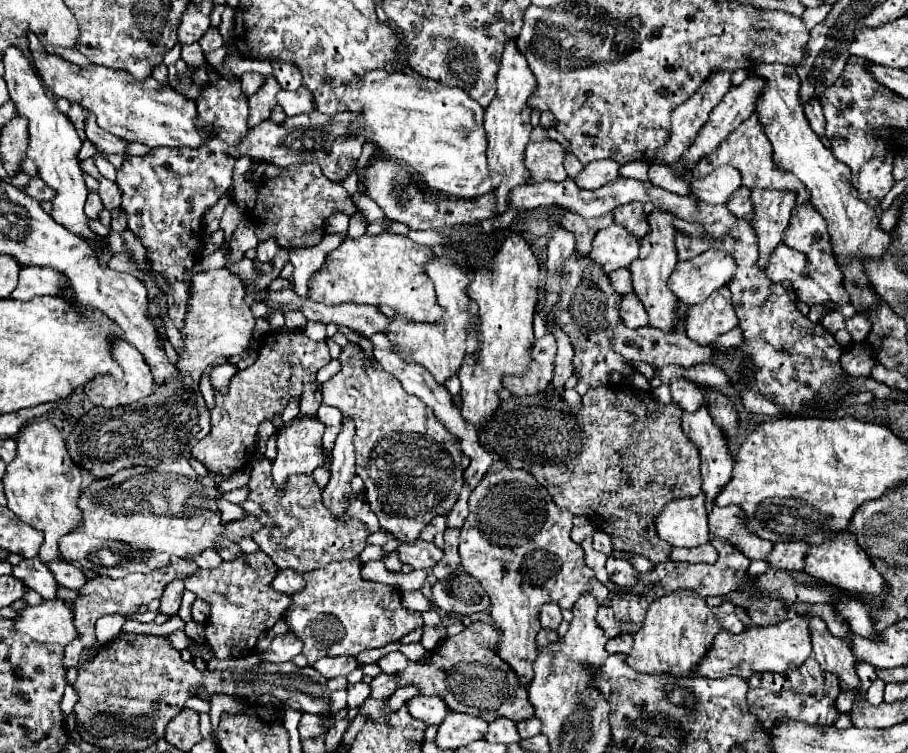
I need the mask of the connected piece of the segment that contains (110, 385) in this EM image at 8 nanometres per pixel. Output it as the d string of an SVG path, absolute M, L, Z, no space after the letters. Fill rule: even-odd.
M118 336L118 338L112 340L110 352L112 352L114 360L120 364L120 368L124 370L124 378L122 378L122 380L116 380L116 378L110 376L110 374L94 376L94 378L84 386L86 396L88 396L96 406L104 406L104 408L114 408L114 406L118 406L118 404L134 404L134 402L138 402L140 398L148 396L148 394L154 390L154 380L152 380L152 374L150 374L150 368L148 368L148 364L146 364L146 360L142 360L142 354L136 352L136 348L130 346L122 336Z

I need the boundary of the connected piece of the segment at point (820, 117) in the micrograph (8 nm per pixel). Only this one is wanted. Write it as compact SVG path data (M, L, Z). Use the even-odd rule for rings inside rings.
M810 100L810 104L804 104L804 112L806 112L806 118L812 124L810 128L816 132L816 136L824 136L826 130L824 130L824 114L822 114L820 102Z

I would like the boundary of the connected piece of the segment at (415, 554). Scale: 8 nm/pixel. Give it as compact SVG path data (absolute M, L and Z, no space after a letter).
M414 540L412 544L400 544L396 552L402 564L410 564L412 568L424 568L424 570L430 570L432 564L436 564L442 558L440 548L422 540Z

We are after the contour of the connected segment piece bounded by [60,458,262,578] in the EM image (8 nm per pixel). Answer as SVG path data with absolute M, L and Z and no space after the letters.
M186 458L140 464L124 468L114 476L94 480L78 498L84 524L60 538L60 558L68 564L78 562L82 570L96 572L98 576L122 578L128 572L160 568L168 564L170 556L184 558L188 554L202 554L202 550L214 548L218 536L228 536L238 542L262 528L254 516L222 524L216 502L210 500L210 490L214 488L216 484L210 476L200 478L192 474L192 466Z

